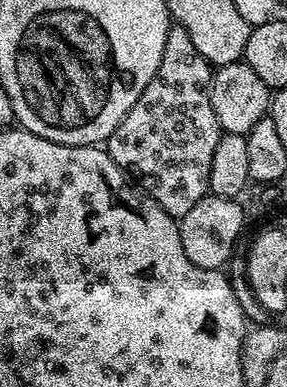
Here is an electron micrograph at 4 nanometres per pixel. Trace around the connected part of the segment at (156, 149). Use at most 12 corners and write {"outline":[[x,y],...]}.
{"outline":[[170,25],[107,143],[174,220],[210,193],[214,67]]}

